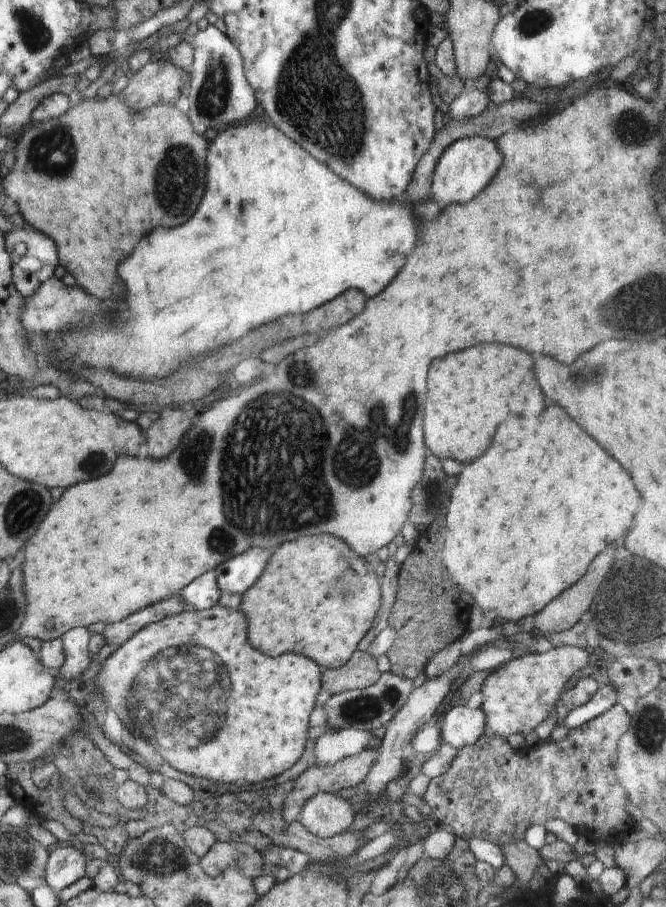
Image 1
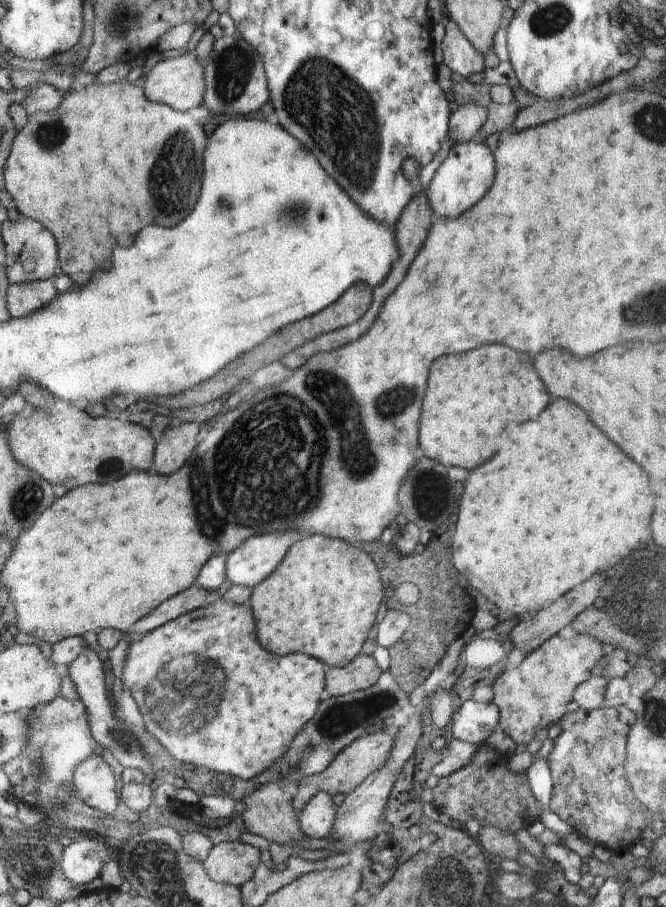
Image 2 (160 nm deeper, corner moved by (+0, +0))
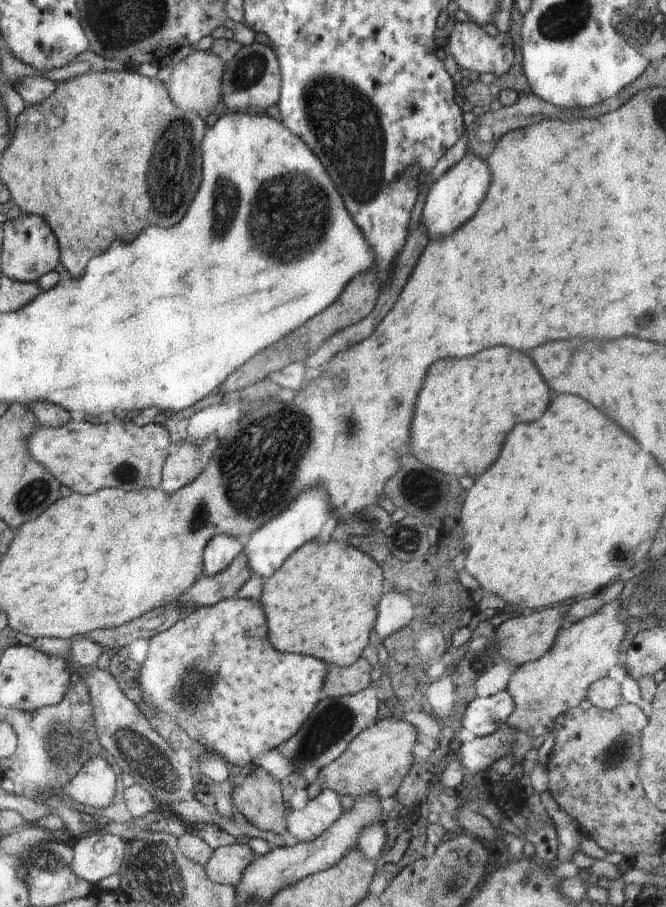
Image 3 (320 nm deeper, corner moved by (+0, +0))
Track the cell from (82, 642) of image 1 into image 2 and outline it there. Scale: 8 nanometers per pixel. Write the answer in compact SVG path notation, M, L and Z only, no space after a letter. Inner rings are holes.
M90 646L84 648L84 652L78 656L77 660L74 660L72 664L68 664L68 670L64 671L70 676L70 680L74 682L76 686L78 697L85 705L87 711L87 720L90 733L92 737L102 748L106 748L116 758L116 761L123 767L123 769L131 768L138 769L140 764L144 765L146 770L150 769L148 773L148 782L153 785L157 782L154 781L153 770L160 766L157 761L157 757L164 753L164 747L160 742L151 735L143 742L142 745L136 740L136 736L127 728L121 718L118 720L116 714L112 714L112 710L116 712L116 708L112 706L112 695L108 696L106 689L106 680L103 670L103 662L100 660L98 654L94 652ZM144 760L144 763L141 763ZM158 762L158 764L156 764Z

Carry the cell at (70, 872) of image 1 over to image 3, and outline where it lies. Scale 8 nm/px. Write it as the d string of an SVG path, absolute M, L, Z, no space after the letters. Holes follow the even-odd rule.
M94 831L76 842L73 847L73 873L95 884L107 876L123 872L128 859L128 843L118 835Z

